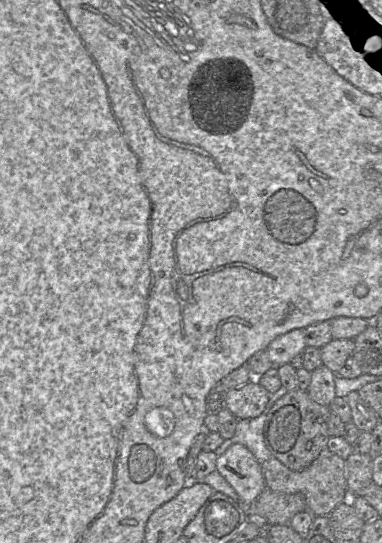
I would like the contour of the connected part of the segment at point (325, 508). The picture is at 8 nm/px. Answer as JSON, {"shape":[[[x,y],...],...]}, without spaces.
{"shape":[[[326,449],[301,471],[290,470],[275,458],[270,458],[261,466],[266,488],[286,494],[302,493],[305,496],[308,511],[314,516],[329,516],[339,504],[350,499],[345,461],[345,459]]]}

